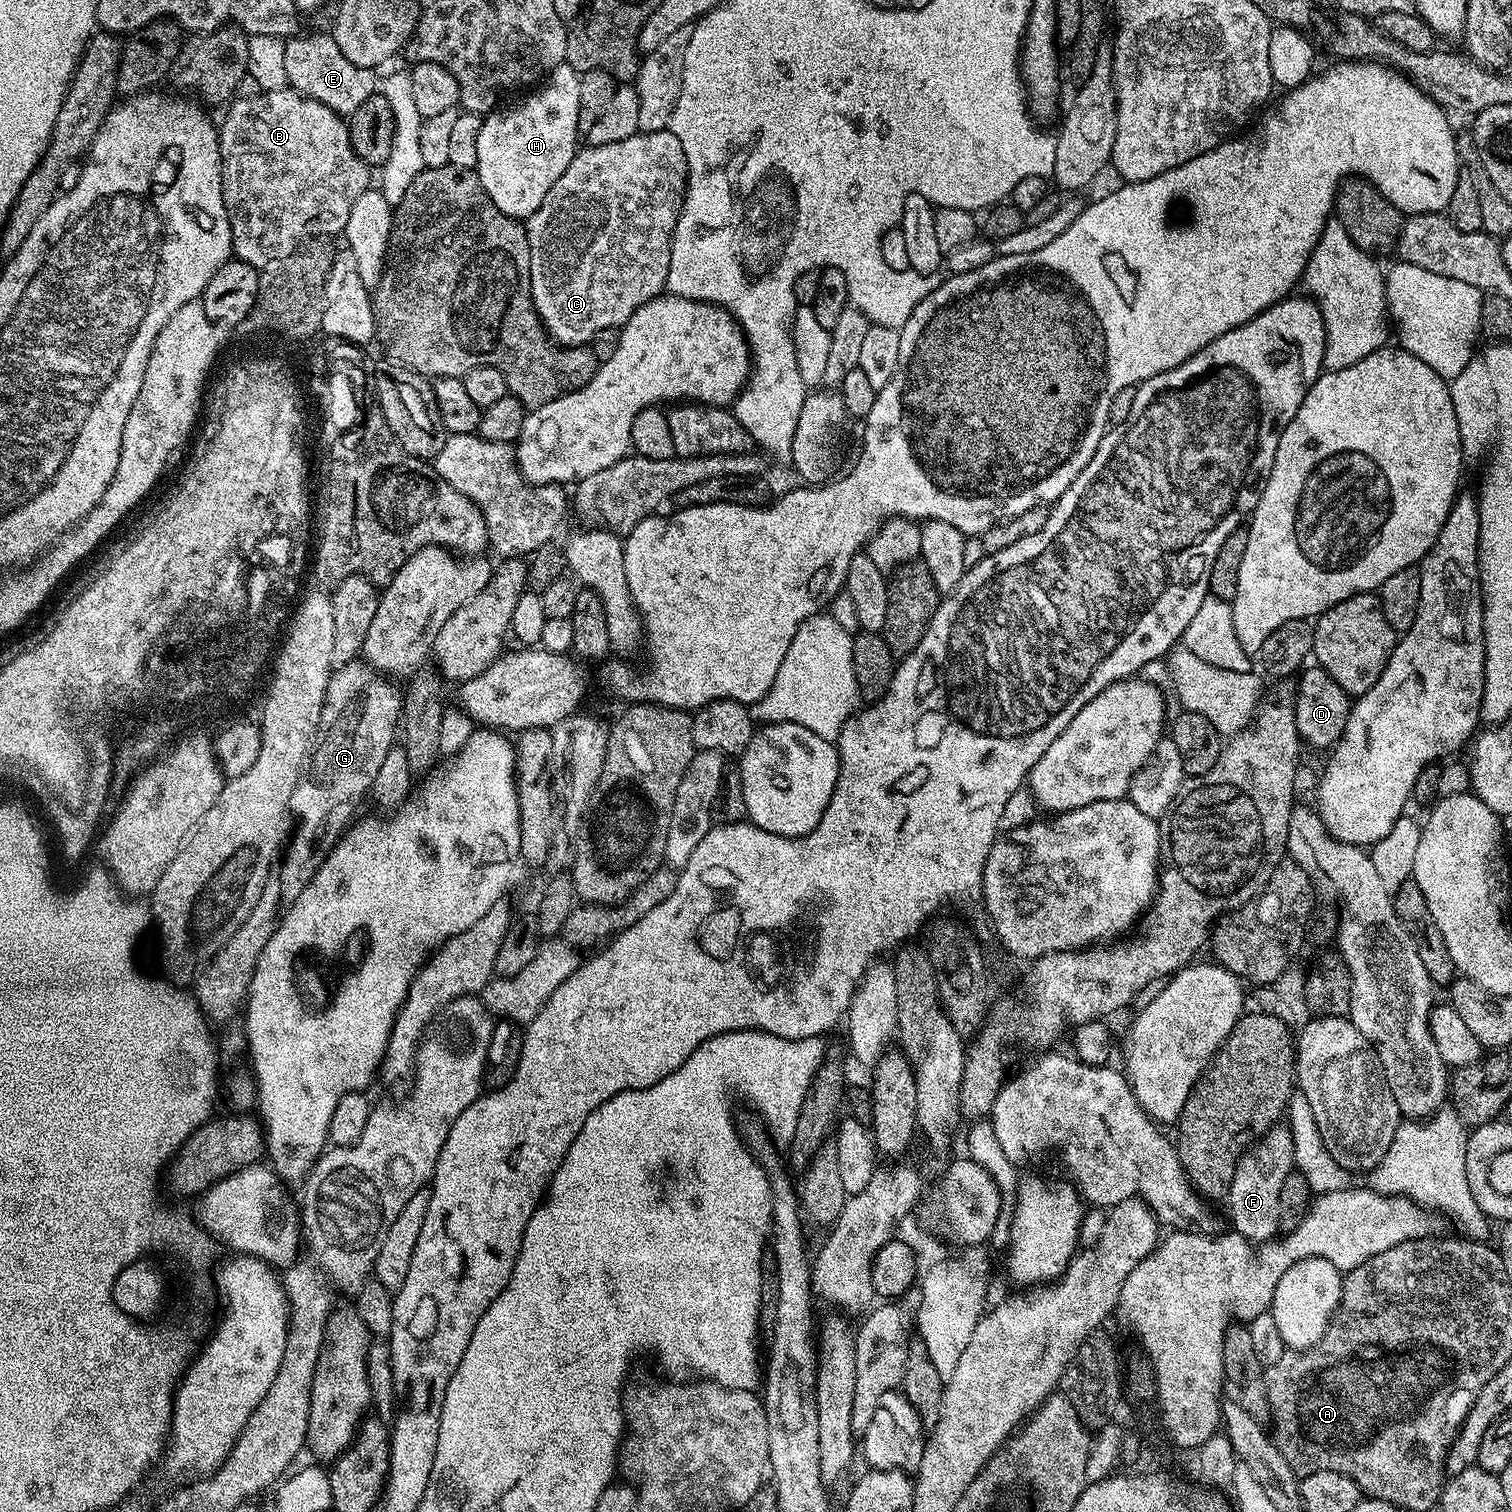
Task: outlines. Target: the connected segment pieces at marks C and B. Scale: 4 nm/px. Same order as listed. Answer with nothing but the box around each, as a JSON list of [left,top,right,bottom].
[[526,130,688,348],[218,87,370,269]]

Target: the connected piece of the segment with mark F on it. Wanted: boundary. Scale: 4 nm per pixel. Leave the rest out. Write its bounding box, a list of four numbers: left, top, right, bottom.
[1226,1126,1294,1242]

